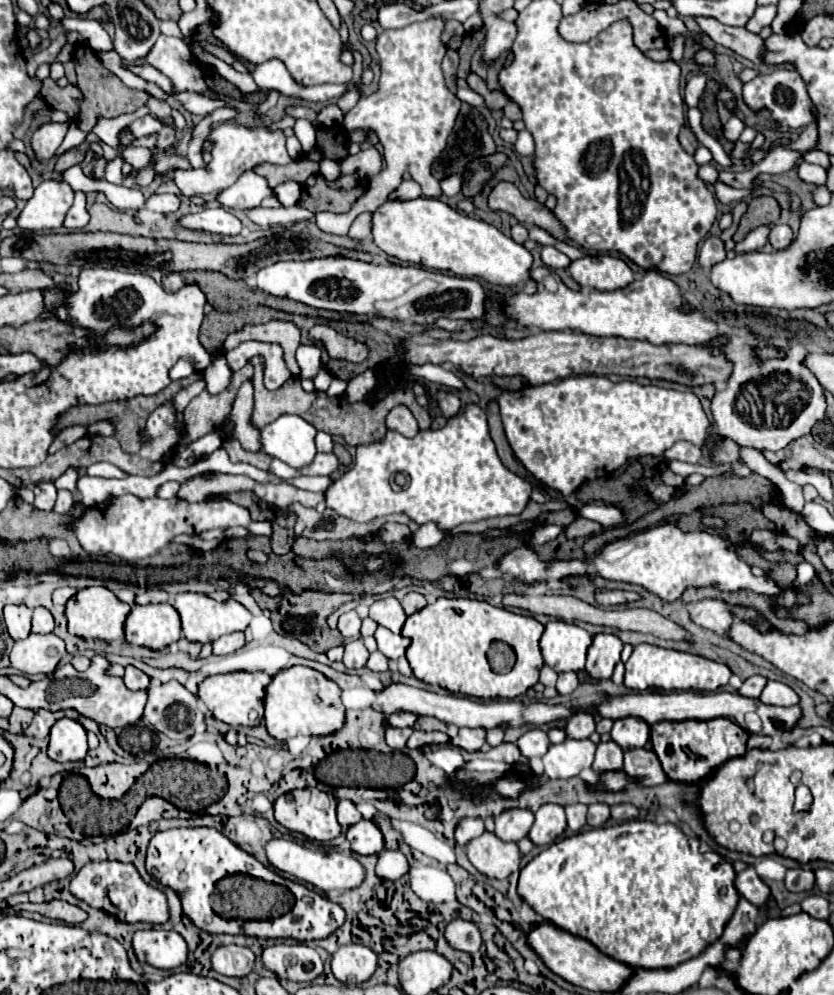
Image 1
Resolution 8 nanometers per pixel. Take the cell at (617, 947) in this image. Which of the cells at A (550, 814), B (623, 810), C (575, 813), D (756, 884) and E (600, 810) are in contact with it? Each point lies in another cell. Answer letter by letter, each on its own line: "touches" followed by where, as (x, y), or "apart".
A: touches (555, 840)
B: touches (627, 820)
C: touches (578, 832)
D: touches (735, 886)
E: touches (597, 827)

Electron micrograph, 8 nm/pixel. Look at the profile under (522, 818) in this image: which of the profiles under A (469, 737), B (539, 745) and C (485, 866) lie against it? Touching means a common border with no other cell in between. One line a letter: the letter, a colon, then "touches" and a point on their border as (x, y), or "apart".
A: apart
B: apart
C: touches (502, 839)

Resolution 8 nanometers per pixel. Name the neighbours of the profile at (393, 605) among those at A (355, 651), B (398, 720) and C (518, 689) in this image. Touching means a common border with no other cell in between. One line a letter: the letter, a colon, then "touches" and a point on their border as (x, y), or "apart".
A: apart
B: apart
C: touches (403, 624)

